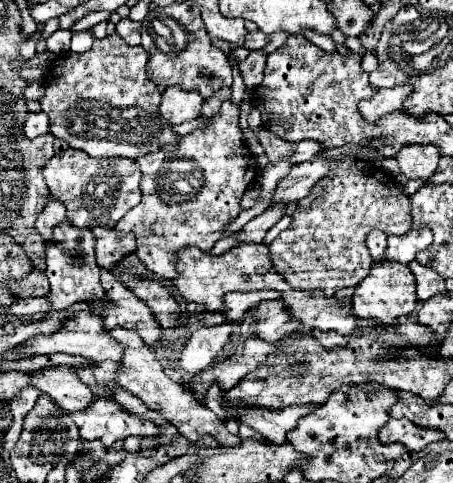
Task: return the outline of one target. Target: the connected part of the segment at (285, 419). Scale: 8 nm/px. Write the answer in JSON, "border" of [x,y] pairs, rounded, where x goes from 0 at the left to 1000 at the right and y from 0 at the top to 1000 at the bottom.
{"border":[[[651,839],[634,843],[620,851],[589,851],[589,847],[563,847],[550,843],[528,859],[528,876],[541,876],[558,884],[567,896],[603,913],[607,921],[629,917],[629,896],[656,884],[660,863],[687,855],[695,843],[691,839]]]}

